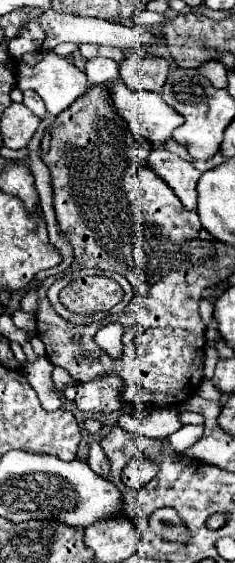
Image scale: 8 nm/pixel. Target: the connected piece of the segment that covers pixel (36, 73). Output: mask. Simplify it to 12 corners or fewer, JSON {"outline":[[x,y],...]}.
{"outline":[[54,52],[20,60],[16,82],[52,116],[86,92],[86,74]]}

